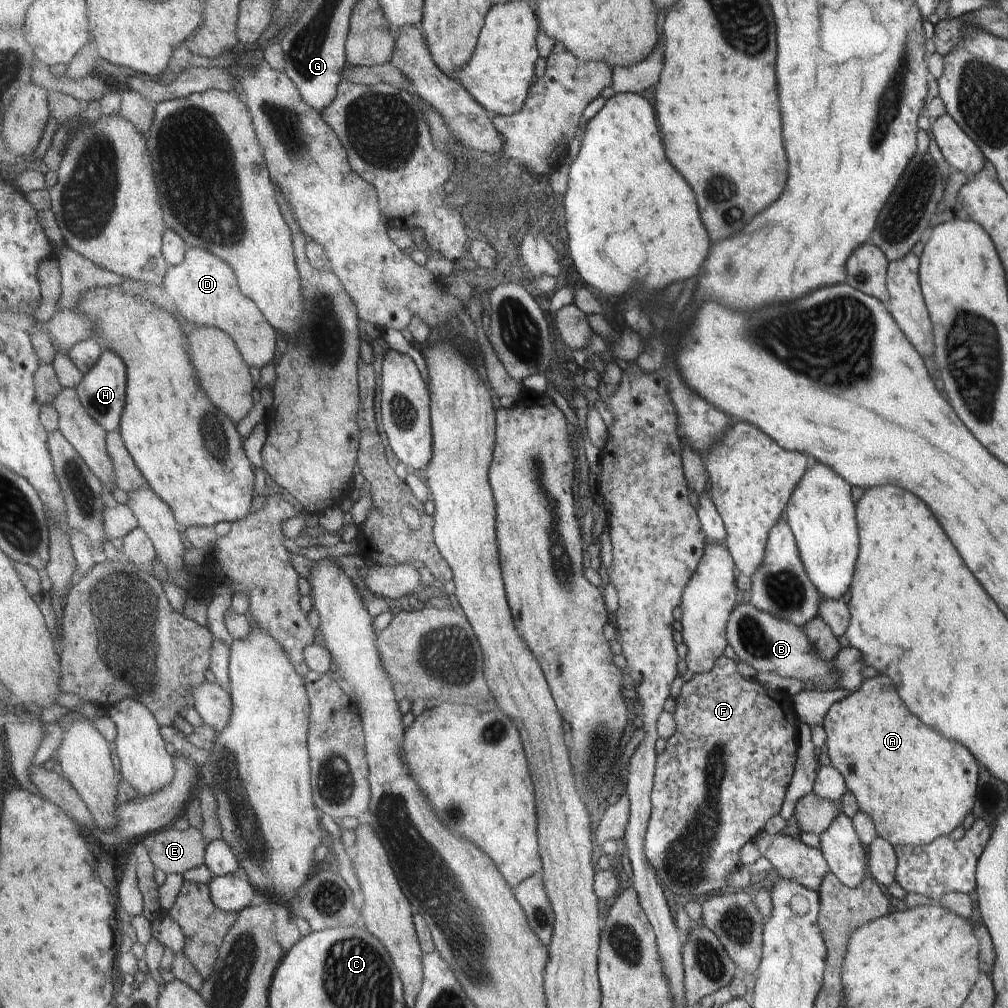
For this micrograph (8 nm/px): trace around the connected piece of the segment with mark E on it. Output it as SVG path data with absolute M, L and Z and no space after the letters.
M169 826L162 831L146 835L140 843L148 848L156 868L160 868L167 876L184 875L188 870L206 864L208 843L203 833L195 827L180 831Z

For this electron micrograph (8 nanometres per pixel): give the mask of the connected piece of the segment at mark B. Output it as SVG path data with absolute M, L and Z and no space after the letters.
M751 602L739 605L728 620L728 640L738 658L752 666L756 672L773 672L777 676L795 678L805 682L803 691L825 692L836 688L836 671L831 661L823 660L806 639L805 633L793 623L758 611Z

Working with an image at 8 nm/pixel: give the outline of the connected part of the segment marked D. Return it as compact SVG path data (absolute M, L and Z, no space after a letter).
M188 245L185 262L170 266L166 278L169 296L189 322L197 326L221 328L223 332L227 332L235 340L235 344L239 344L243 356L247 356L250 368L255 366L260 369L267 364L276 363L275 356L279 352L277 342L280 343L281 336L267 322L259 306L239 290L235 270L225 260L221 260L211 250Z

